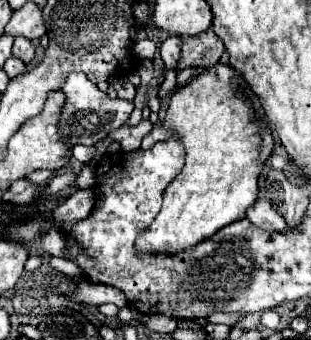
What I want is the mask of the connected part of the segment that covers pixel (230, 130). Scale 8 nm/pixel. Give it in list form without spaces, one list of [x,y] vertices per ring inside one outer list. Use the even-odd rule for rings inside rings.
[[[216,63],[214,67],[202,71],[198,77],[192,77],[184,87],[180,87],[166,111],[162,125],[170,131],[172,139],[178,139],[186,151],[186,163],[180,175],[166,187],[164,203],[156,219],[138,235],[136,251],[138,253],[154,253],[154,255],[178,255],[186,249],[196,247],[204,239],[218,233],[222,227],[244,219],[246,211],[258,199],[258,175],[262,165],[272,153],[274,141],[272,133],[266,127],[258,127],[254,123],[254,115],[250,115],[250,107],[246,107],[246,99],[242,95],[234,95],[234,83],[240,83],[236,71],[230,65]]]

